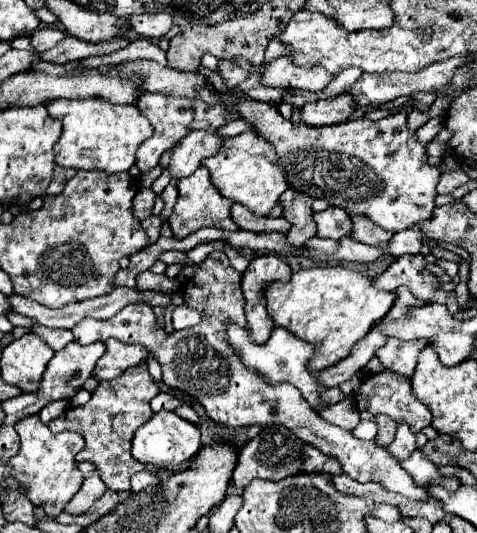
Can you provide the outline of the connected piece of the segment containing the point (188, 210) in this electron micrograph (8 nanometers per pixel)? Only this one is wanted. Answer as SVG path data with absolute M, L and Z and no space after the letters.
M203 165L193 175L185 177L185 179L179 179L177 189L179 189L179 199L173 207L173 213L171 213L169 221L167 221L175 237L185 237L185 235L189 235L197 229L203 229L203 227L217 227L217 229L227 229L227 231L237 229L237 225L231 221L231 213L229 213L233 201L219 195L217 187L211 183L209 171Z

